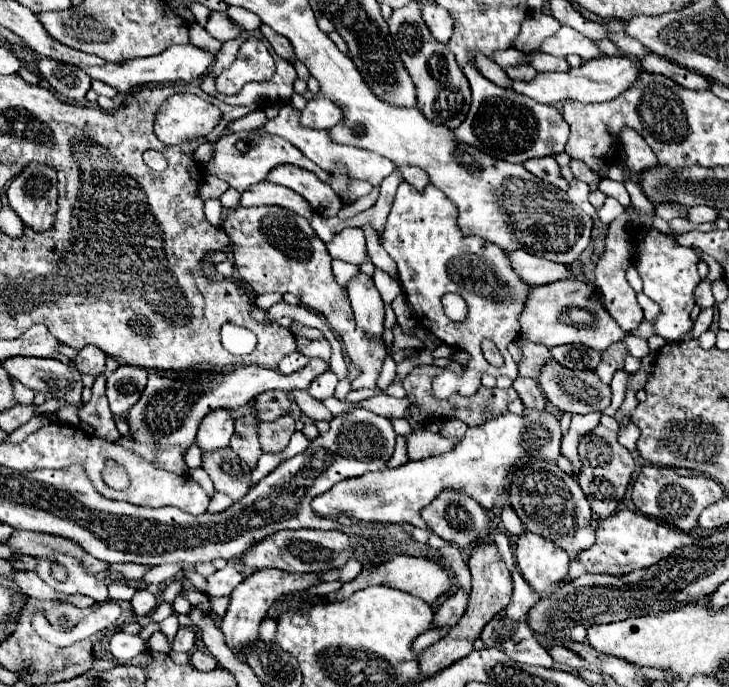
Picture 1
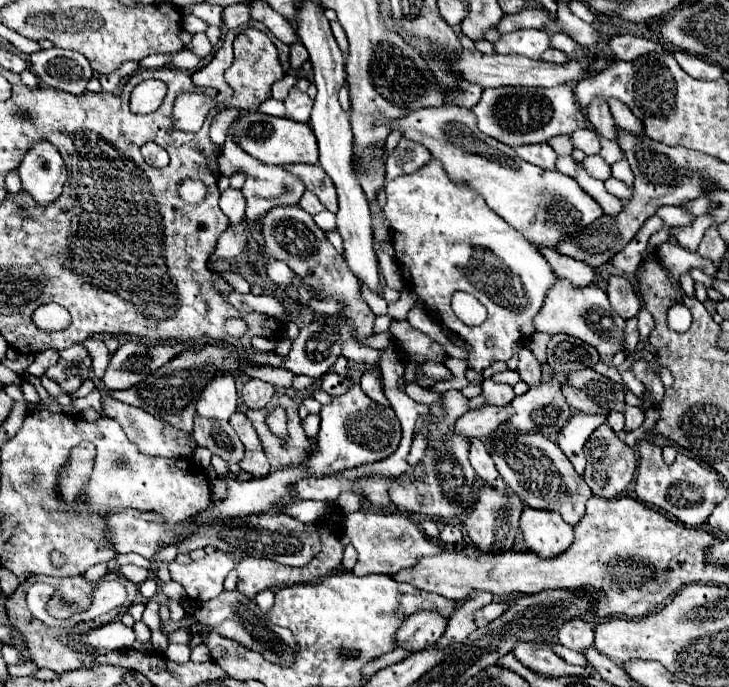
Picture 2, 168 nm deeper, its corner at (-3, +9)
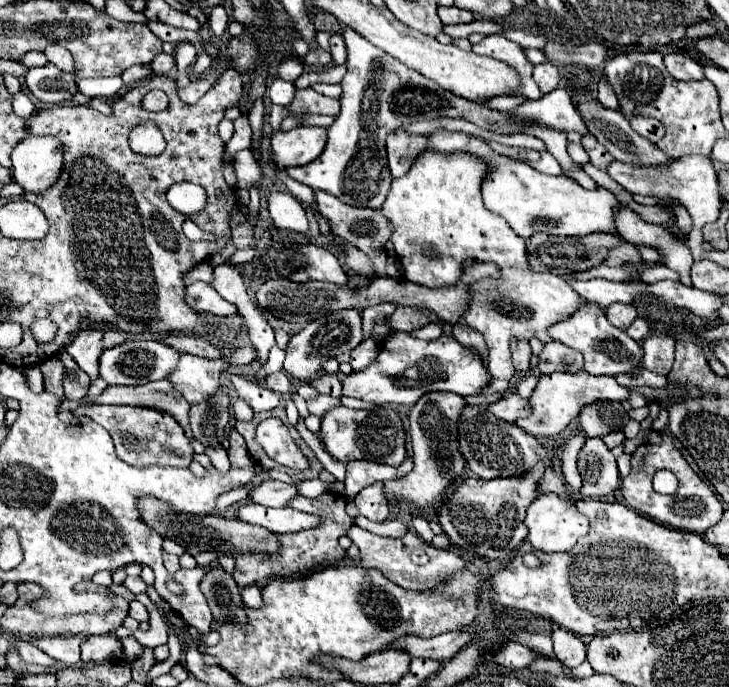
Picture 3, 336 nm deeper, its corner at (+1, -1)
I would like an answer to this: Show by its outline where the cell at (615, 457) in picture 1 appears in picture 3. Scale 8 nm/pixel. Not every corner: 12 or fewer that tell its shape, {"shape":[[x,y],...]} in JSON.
{"shape":[[587,438],[577,466],[579,494],[597,500],[619,488],[615,456],[601,438]]}

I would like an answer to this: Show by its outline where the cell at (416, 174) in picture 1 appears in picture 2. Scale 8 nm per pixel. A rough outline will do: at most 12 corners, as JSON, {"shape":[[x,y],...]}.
{"shape":[[399,140],[387,156],[387,182],[431,160],[423,144]]}

